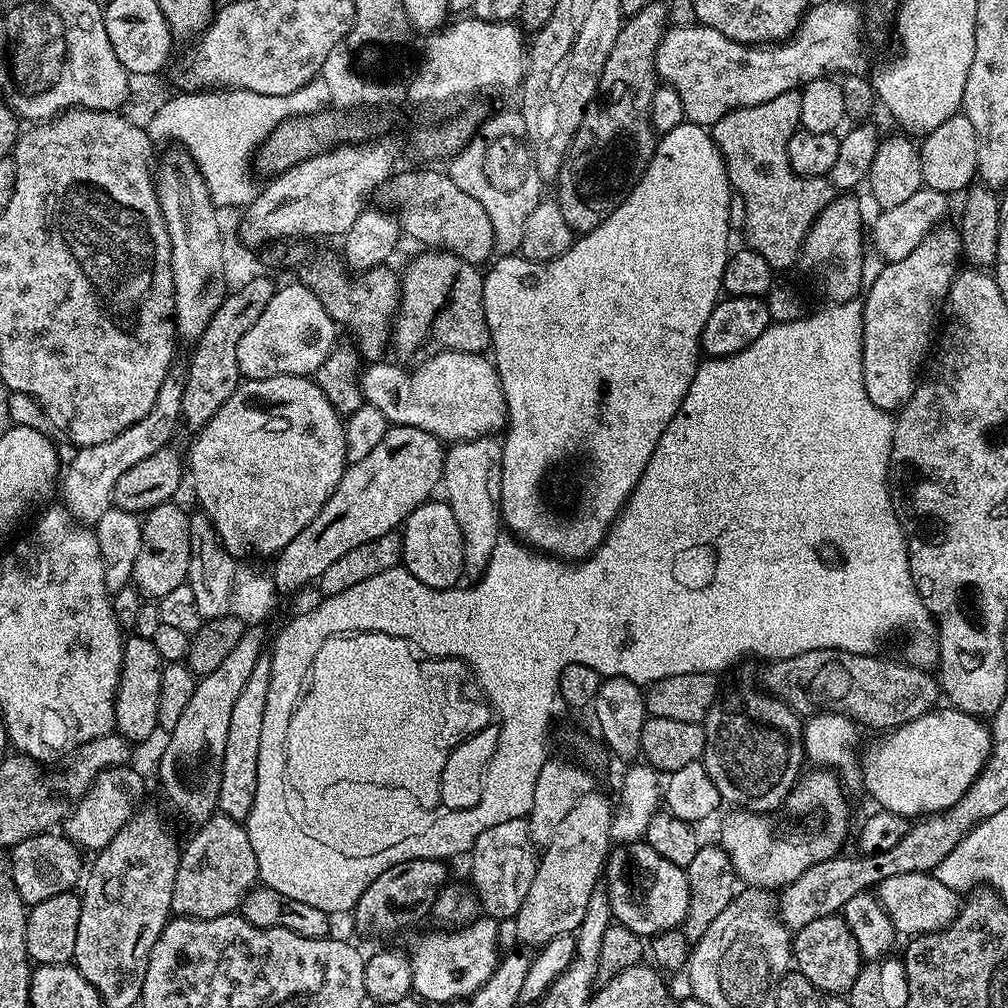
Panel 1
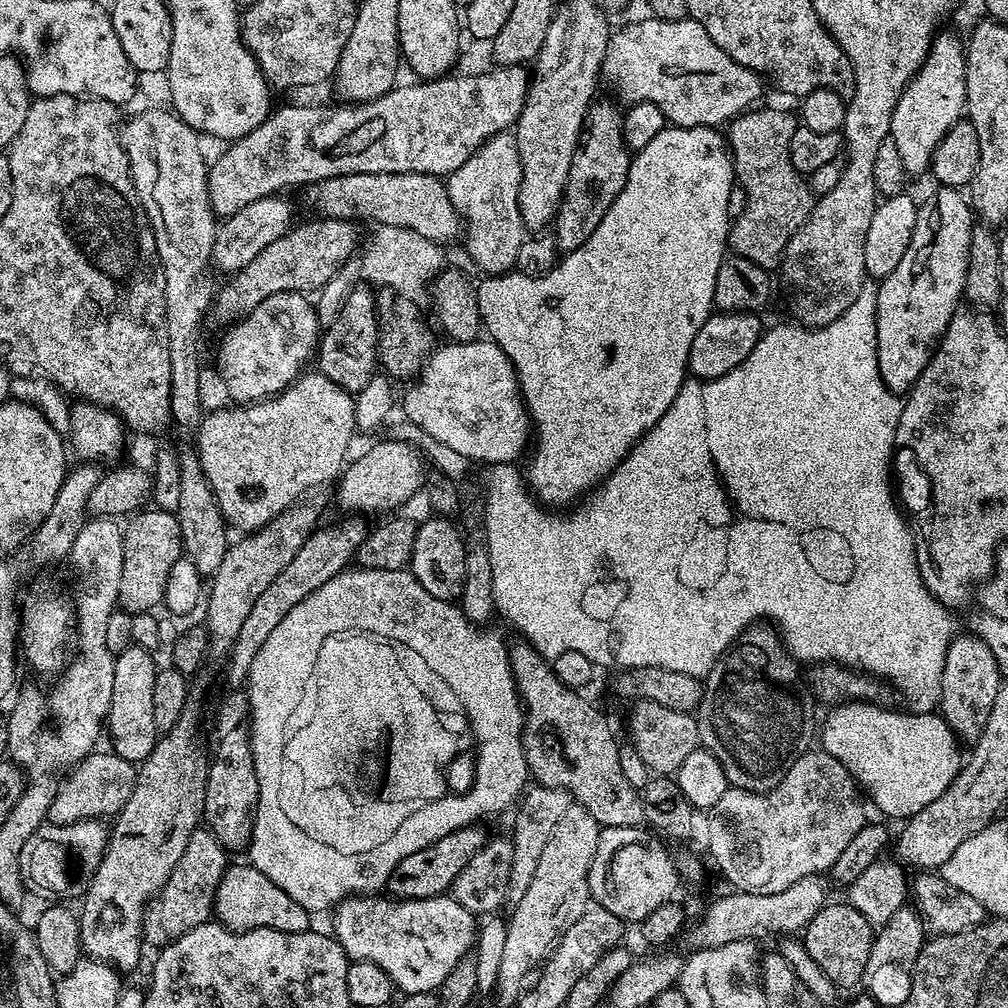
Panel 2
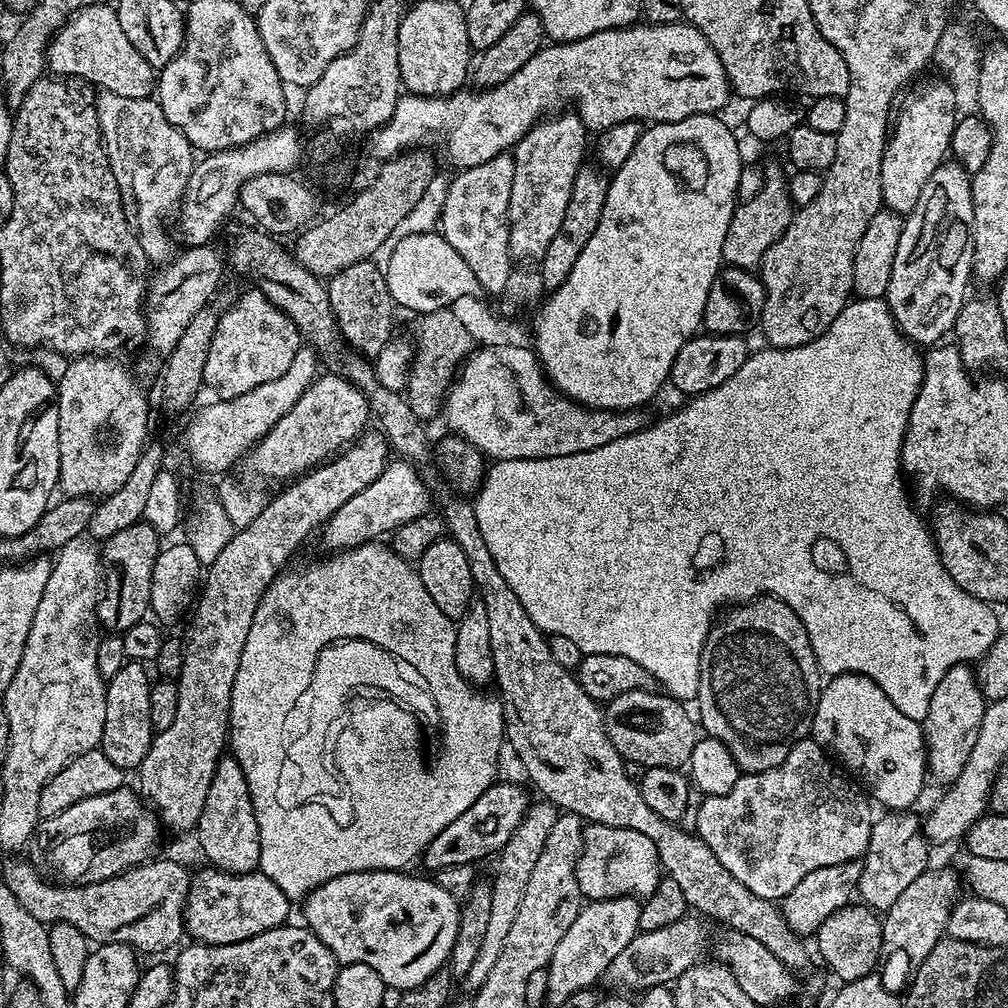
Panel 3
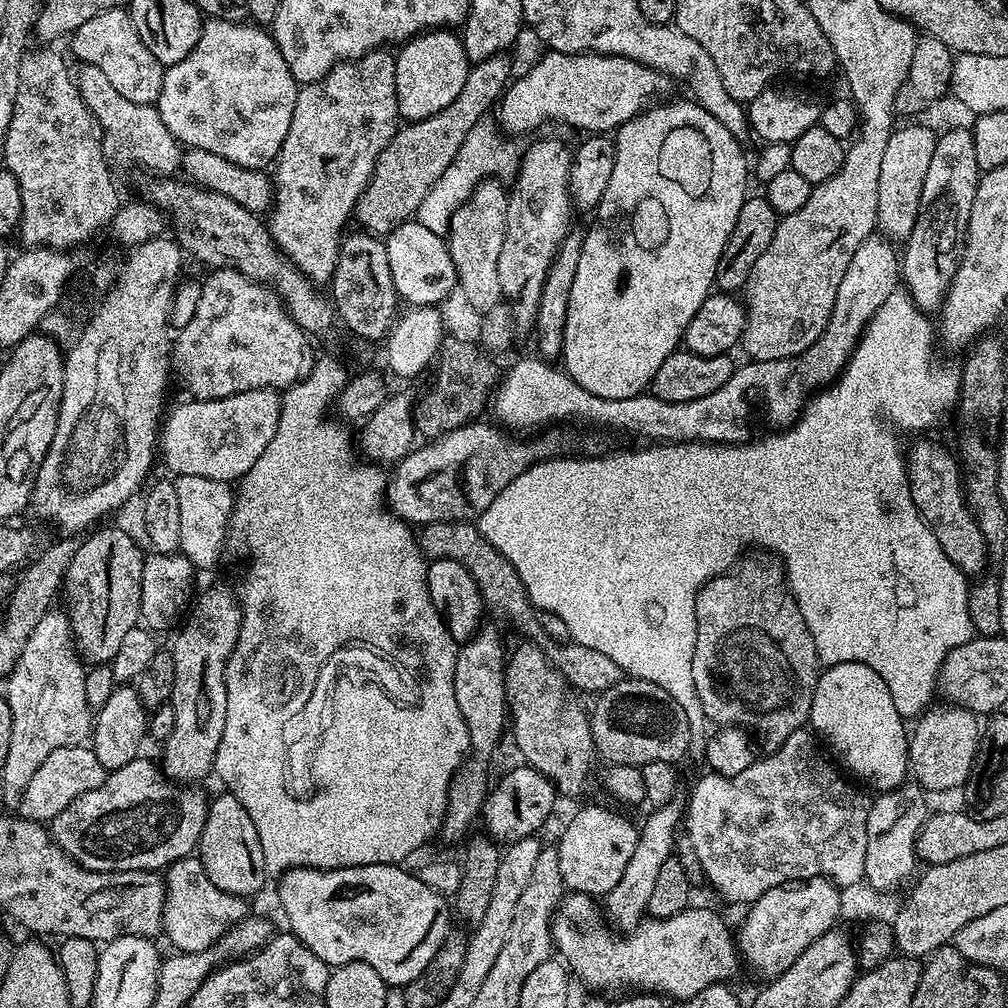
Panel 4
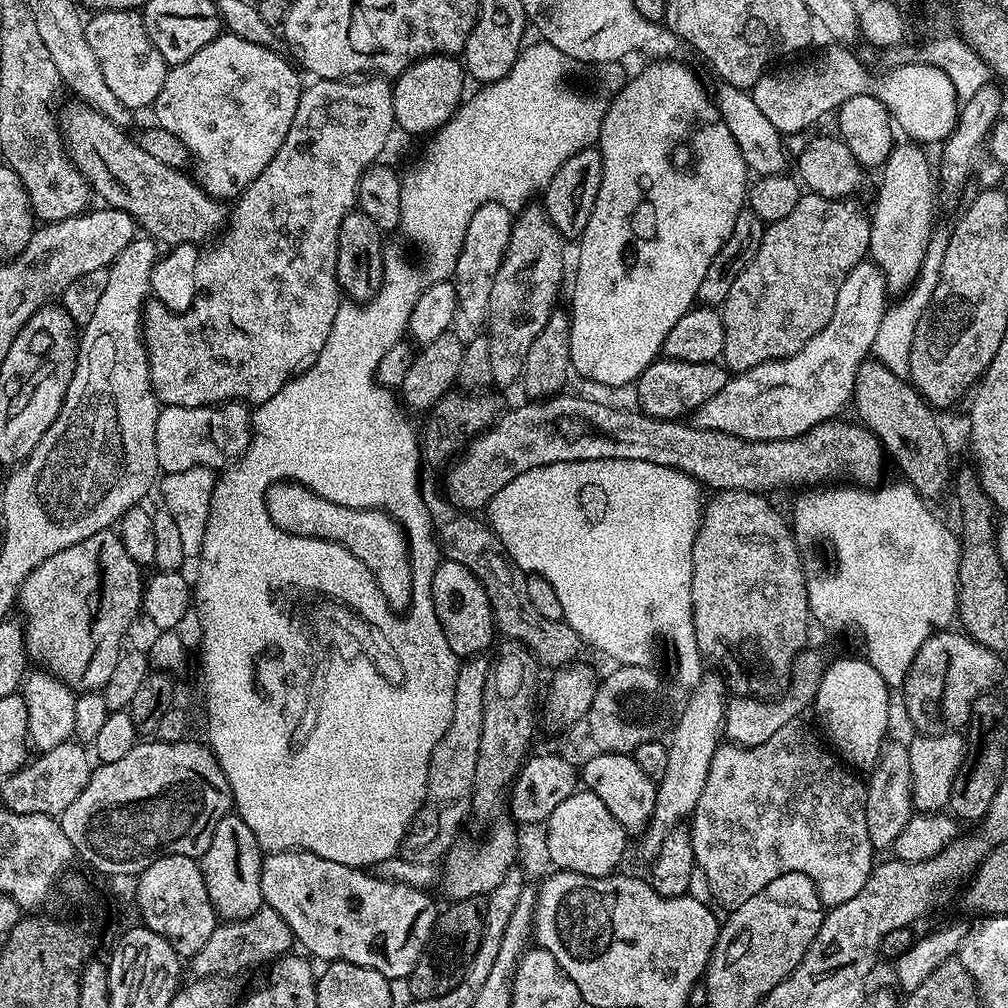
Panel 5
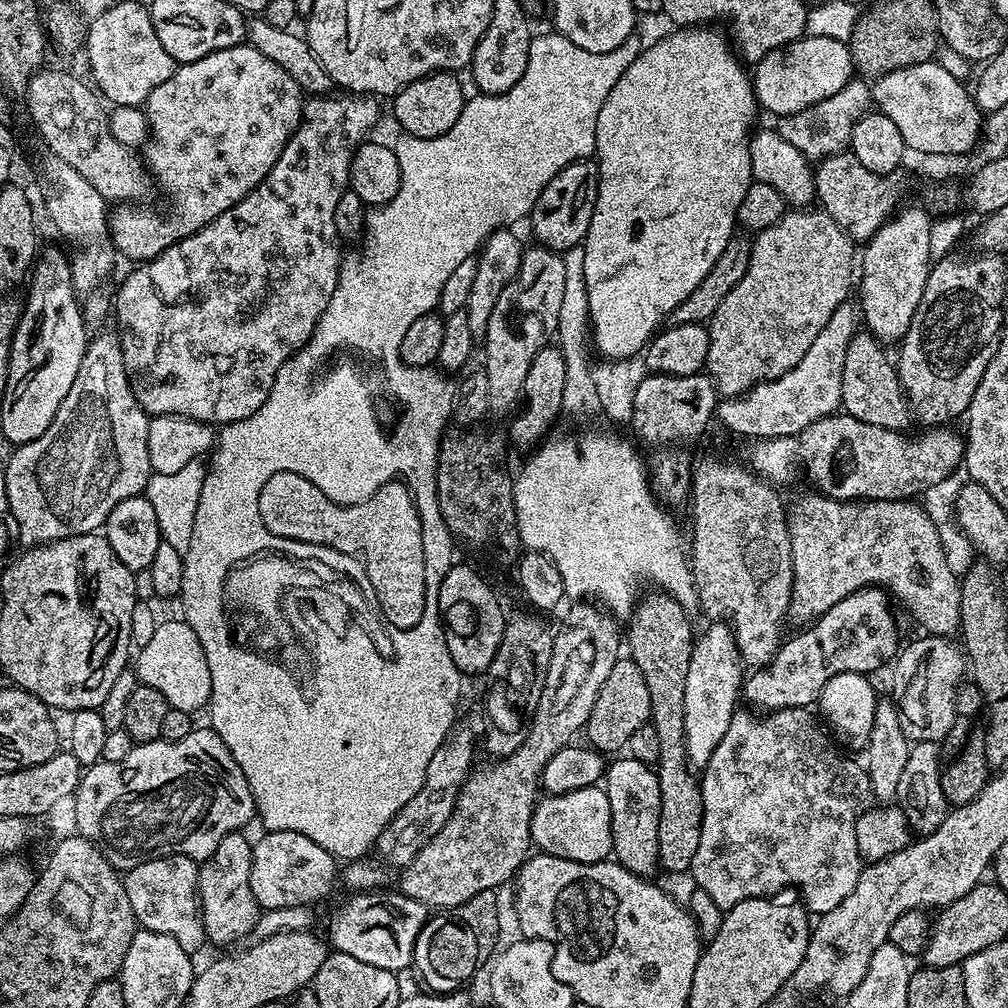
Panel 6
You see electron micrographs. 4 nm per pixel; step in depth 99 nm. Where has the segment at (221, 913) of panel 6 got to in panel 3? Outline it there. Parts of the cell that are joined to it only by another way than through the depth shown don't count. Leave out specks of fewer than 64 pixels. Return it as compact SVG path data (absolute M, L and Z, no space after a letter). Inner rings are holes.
M231 754L221 756L214 770L214 782L210 782L210 790L206 793L206 806L202 806L202 814L194 829L195 836L208 859L205 861L213 868L246 874L260 867L260 835L246 774L242 774L242 766L238 766Z

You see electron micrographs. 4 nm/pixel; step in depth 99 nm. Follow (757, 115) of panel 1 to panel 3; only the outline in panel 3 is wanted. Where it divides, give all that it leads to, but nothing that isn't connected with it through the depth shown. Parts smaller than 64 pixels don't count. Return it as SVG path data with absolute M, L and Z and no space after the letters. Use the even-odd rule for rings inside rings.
M776 164L763 165L762 171L764 173L762 190L758 194L754 194L754 198L750 198L750 202L737 203L736 213L730 218L730 230L726 230L726 242L722 246L723 263L725 265L749 270L759 269L766 250L770 250L770 246L774 246L774 242L778 242L778 238L782 238L786 226L790 226L792 221L794 205L788 193L788 181L785 173L780 173L780 168Z

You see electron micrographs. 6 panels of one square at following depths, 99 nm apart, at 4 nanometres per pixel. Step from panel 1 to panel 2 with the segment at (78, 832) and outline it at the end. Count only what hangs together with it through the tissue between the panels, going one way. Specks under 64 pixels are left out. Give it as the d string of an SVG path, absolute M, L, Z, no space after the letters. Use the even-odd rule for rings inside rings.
M93 750L59 781L54 802L50 802L47 823L66 826L83 820L112 818L130 802L136 785L137 765L111 750L100 751Z

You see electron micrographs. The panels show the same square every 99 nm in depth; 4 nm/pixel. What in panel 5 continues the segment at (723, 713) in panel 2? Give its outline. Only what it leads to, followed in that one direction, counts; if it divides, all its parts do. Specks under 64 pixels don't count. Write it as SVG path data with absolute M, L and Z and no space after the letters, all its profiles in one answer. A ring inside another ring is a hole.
M733 488L720 490L715 493L713 500L709 499L704 505L704 514L700 518L700 529L694 538L692 547L692 581L690 582L690 598L692 599L692 621L696 631L696 641L701 657L709 665L717 668L715 671L722 677L727 691L735 696L754 696L757 698L776 698L785 691L790 680L792 664L801 652L809 647L808 624L808 581L804 564L800 561L801 545L792 534L791 527L768 505L769 497L759 492L739 492Z

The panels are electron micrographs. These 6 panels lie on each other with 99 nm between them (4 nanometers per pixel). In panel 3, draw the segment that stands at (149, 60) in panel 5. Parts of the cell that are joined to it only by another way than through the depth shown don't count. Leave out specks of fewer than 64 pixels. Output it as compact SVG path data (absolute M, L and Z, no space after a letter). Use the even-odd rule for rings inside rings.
M104 2L78 10L59 28L48 43L46 64L51 71L52 68L56 71L53 73L57 77L77 76L80 80L97 84L97 89L122 94L122 98L149 99L158 79L150 62L146 62L146 58L142 58L142 54L134 50L130 38L126 38L115 7Z

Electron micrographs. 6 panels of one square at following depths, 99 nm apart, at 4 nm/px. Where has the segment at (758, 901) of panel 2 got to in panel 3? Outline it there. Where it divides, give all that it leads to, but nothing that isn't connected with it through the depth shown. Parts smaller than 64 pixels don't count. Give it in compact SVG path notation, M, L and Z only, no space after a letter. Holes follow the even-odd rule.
M689 914L659 930L639 932L630 944L617 955L604 972L603 981L620 990L645 992L656 985L671 985L686 970L703 959L708 940L707 924L699 915Z

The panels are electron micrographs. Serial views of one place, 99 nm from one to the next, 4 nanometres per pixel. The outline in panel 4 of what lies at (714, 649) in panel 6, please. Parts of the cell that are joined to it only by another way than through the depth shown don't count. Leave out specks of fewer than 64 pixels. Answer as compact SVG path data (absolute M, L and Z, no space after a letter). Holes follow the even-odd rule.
M674 798L666 802L661 808L652 808L644 824L639 825L640 837L638 846L634 846L634 854L630 858L630 866L618 878L618 886L610 890L606 897L606 916L613 920L613 925L618 924L619 929L631 930L645 919L650 902L650 894L654 894L654 885L658 879L658 873L662 871L662 865L667 860L673 859L672 847L676 844L676 831L681 831L682 821L686 815L686 804L683 799Z

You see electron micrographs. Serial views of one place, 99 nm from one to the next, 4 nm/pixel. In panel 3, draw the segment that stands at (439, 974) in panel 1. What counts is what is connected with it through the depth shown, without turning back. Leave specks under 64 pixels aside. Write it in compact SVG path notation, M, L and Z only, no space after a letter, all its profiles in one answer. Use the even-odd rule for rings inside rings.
M374 870L351 872L330 878L315 888L302 901L303 923L328 947L330 954L341 964L374 966L382 974L389 989L411 990L417 988L430 974L441 971L448 963L460 921L460 904L435 879L423 880L420 876L407 876L404 870Z

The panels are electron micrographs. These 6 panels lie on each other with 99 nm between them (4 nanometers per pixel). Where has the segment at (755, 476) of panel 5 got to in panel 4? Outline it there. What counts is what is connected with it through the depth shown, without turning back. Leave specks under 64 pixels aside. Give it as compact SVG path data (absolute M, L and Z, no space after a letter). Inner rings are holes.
M480 423L464 424L458 430L450 430L429 439L424 445L413 447L407 456L403 456L390 472L387 507L412 526L439 520L472 522L477 519L475 516L485 515L490 502L494 502L494 498L530 466L583 449L580 448L584 444L582 437L559 432L556 426L549 427L543 434L533 435L536 436L533 440L515 440L512 437L515 435L495 423Z

